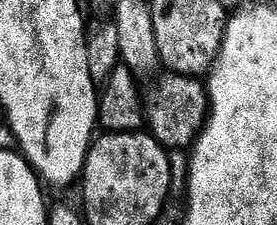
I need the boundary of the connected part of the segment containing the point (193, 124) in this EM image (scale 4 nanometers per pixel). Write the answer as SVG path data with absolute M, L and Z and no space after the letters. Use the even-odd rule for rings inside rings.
M169 70L159 71L154 78L155 80L147 88L145 85L141 93L145 127L151 136L155 136L162 143L163 148L167 150L189 149L201 134L210 110L207 85L201 79L181 76Z

